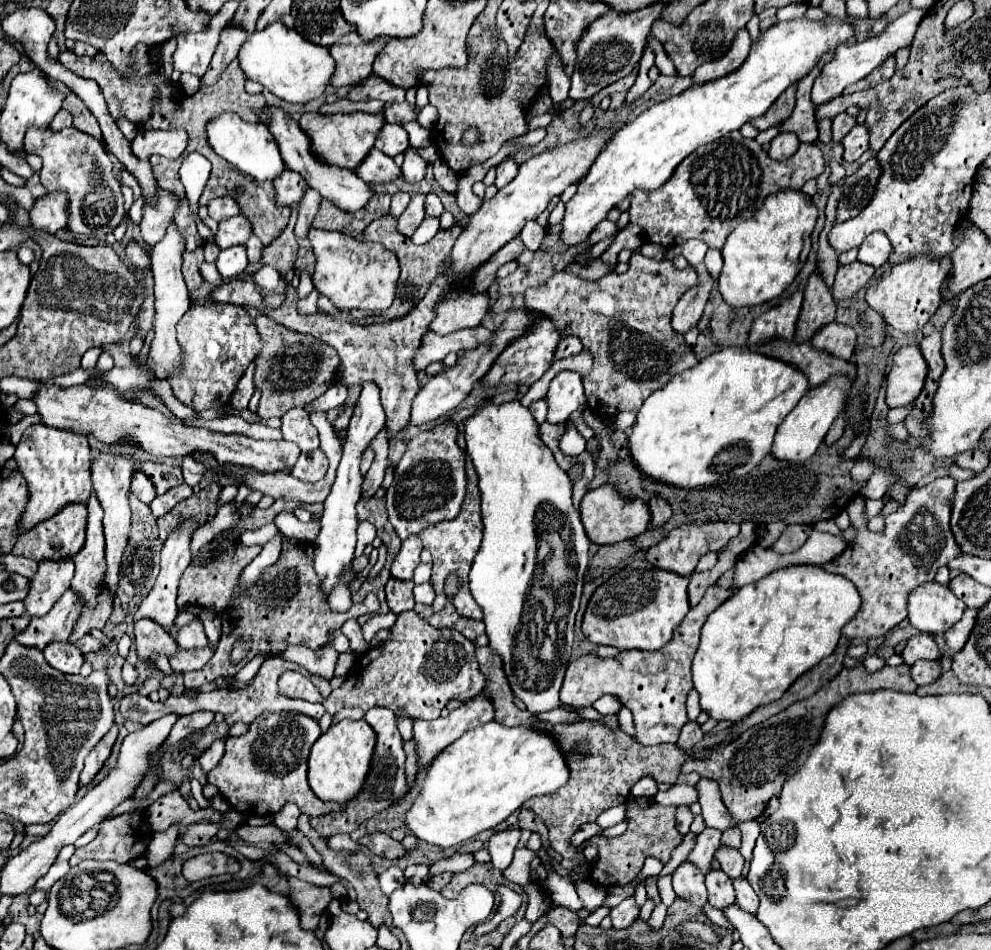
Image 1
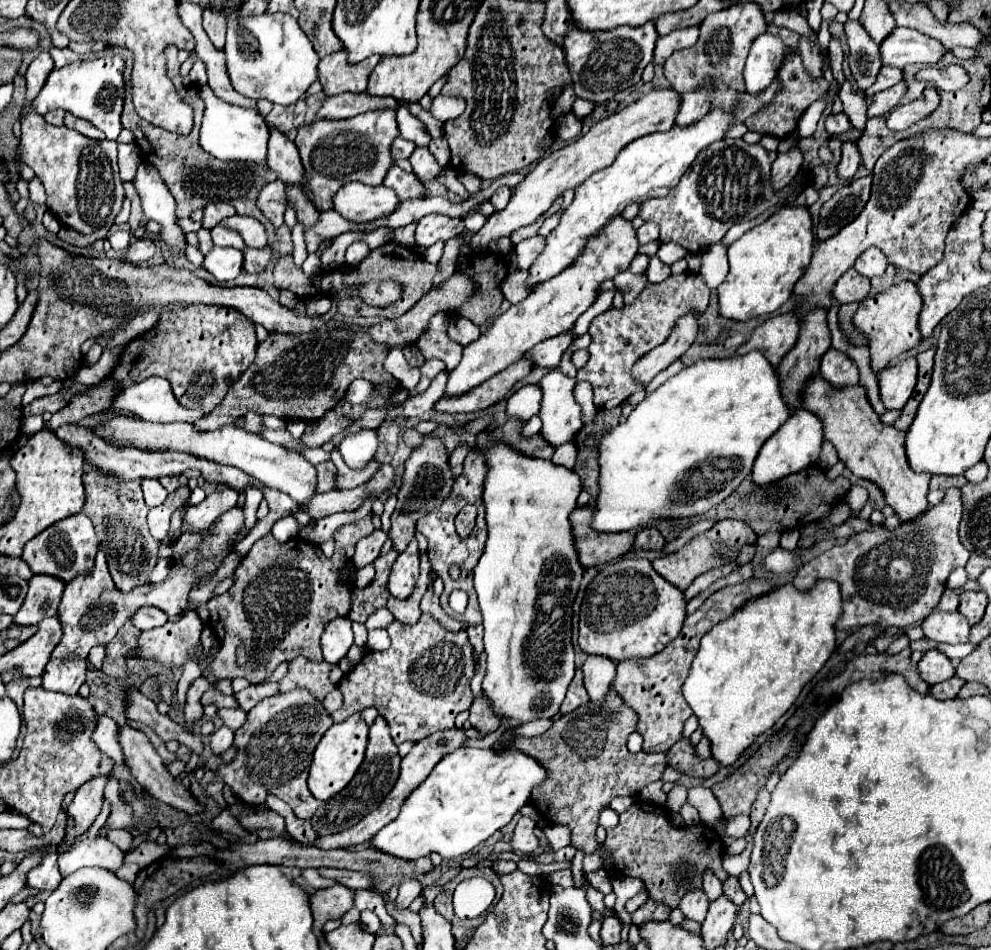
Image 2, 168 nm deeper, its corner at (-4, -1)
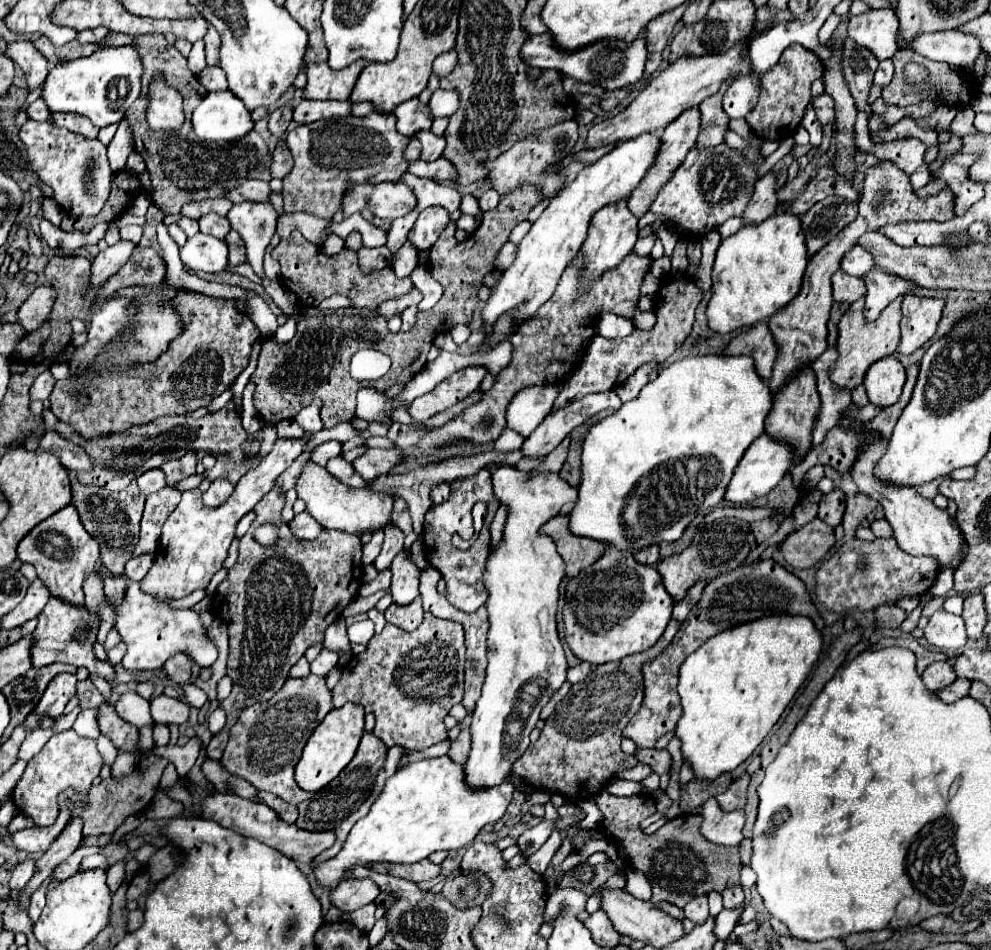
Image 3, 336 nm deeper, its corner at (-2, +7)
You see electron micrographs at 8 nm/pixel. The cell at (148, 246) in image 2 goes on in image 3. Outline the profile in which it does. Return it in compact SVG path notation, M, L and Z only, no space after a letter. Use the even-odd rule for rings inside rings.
M119 241L113 247L107 247L101 251L91 265L91 275L89 275L89 289L99 289L109 277L113 277L131 257L131 251L135 249L135 243L131 241Z

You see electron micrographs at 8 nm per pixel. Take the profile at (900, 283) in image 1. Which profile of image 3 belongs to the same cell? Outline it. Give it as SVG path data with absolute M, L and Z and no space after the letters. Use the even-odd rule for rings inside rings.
M903 297L895 299L891 303L891 307L885 307L881 317L875 321L875 323L865 323L863 319L863 299L851 303L849 311L841 317L839 321L839 337L837 337L837 361L831 365L831 371L829 371L829 377L831 381L841 387L841 389L855 389L863 383L863 377L867 373L867 369L875 363L875 359L881 359L881 357L887 357L887 355L893 355L895 353L895 347L899 345L899 321L901 321L901 301Z

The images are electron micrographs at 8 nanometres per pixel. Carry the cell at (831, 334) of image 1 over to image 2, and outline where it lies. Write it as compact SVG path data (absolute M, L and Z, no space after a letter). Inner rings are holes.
M833 347L823 355L819 371L835 387L855 385L859 381L859 369L857 369L855 361L849 355L845 355L843 351L837 351Z

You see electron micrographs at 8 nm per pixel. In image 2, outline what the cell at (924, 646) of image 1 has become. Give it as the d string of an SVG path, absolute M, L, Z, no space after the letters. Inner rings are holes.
M939 651L923 653L921 661L917 663L917 671L925 683L941 683L955 675L951 661Z

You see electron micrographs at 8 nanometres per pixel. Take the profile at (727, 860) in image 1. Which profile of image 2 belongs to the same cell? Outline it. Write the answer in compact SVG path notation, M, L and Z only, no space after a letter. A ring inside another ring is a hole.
M727 877L727 881L723 883L723 893L725 893L735 905L741 905L741 903L747 901L747 895L745 895L745 891L741 889L737 877Z

